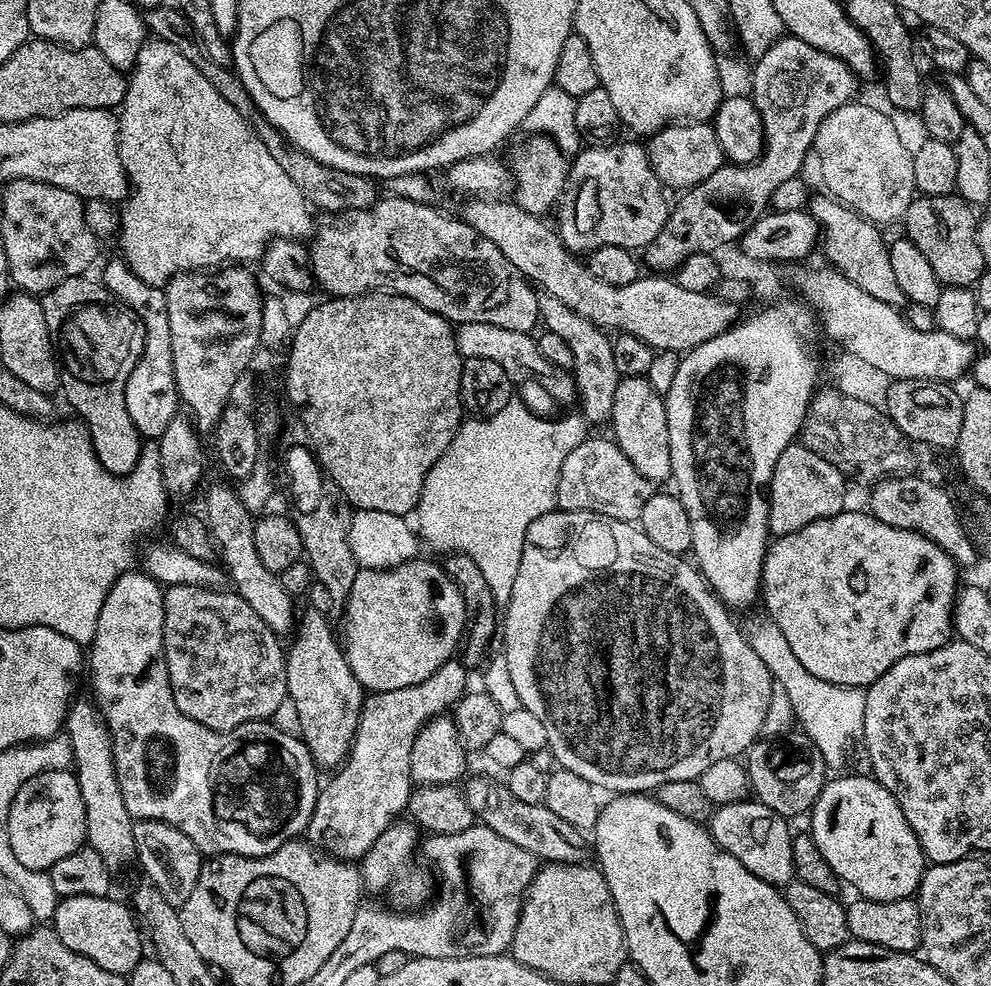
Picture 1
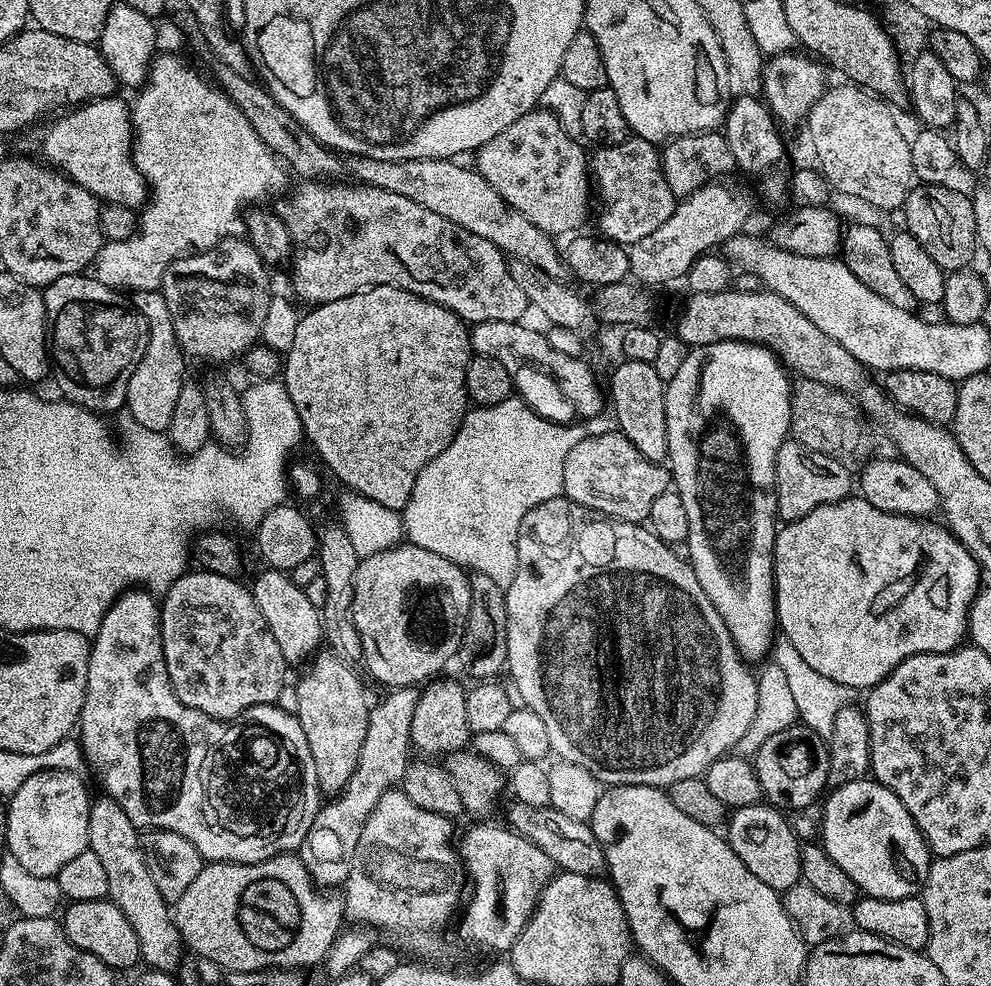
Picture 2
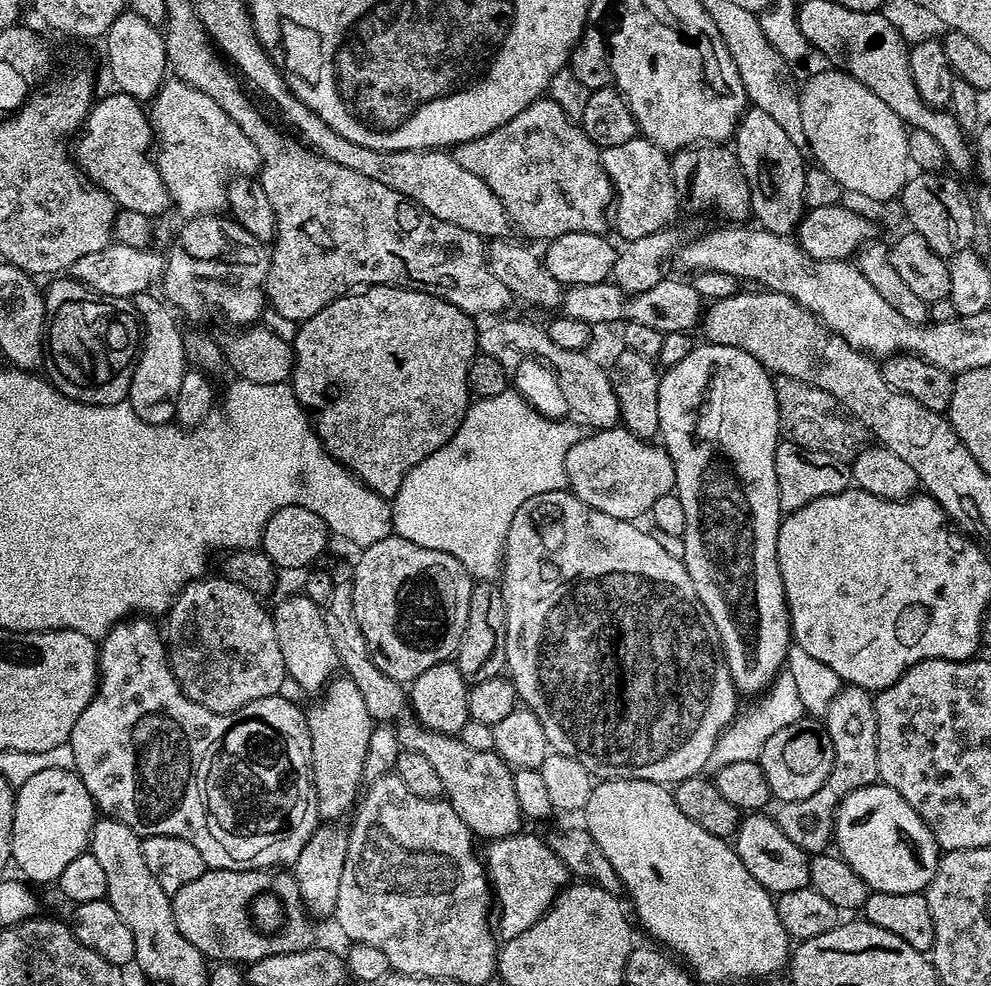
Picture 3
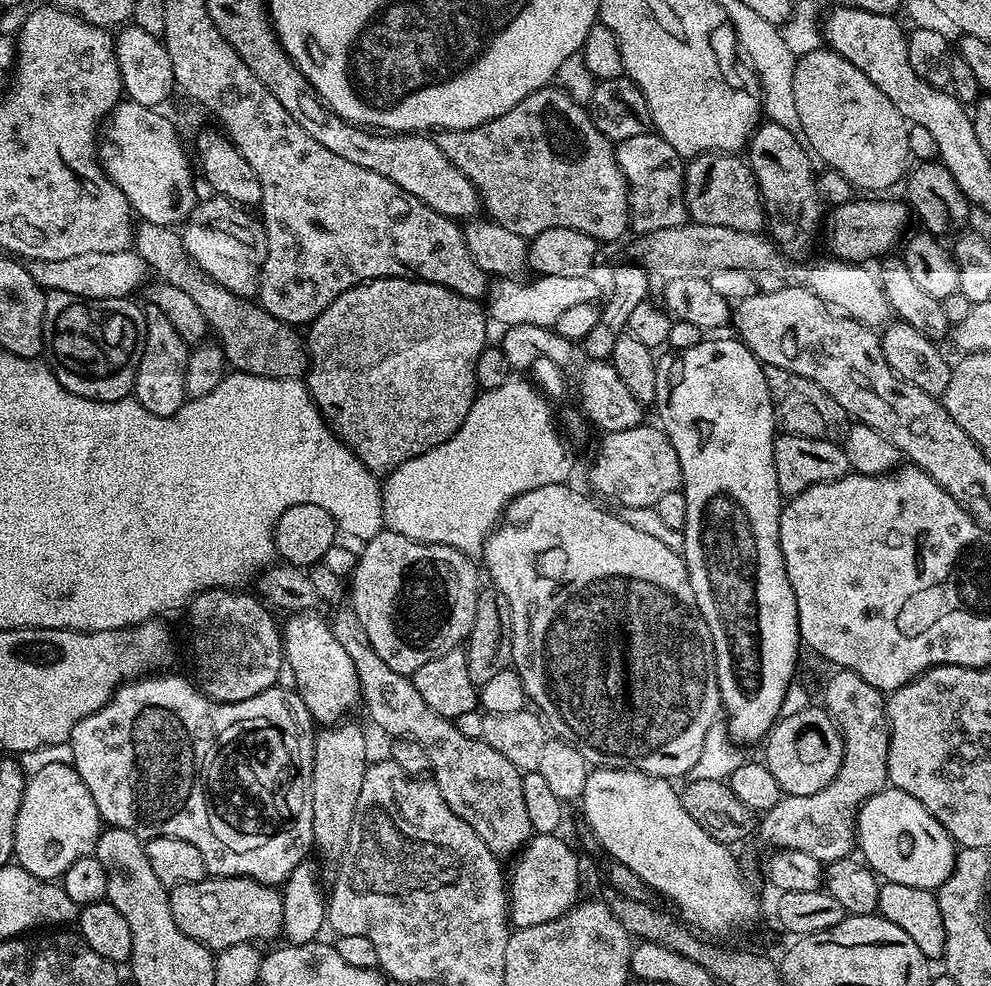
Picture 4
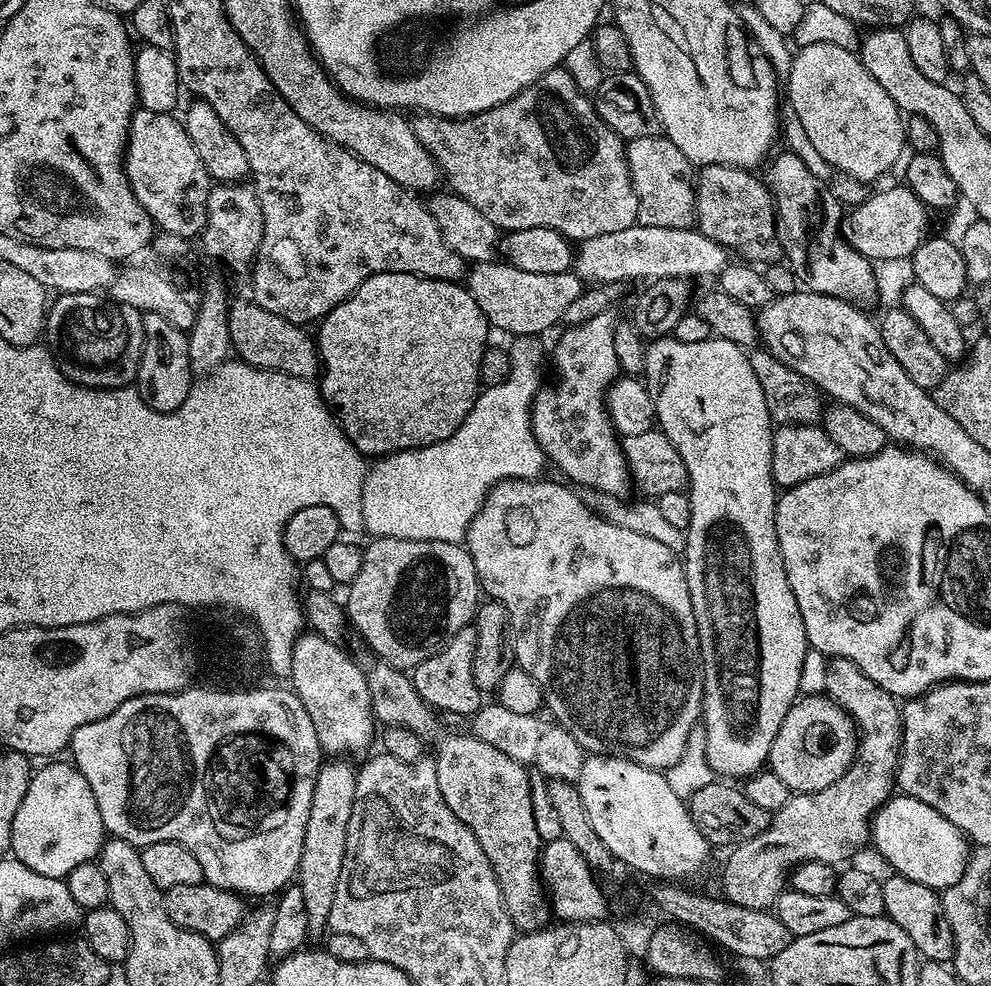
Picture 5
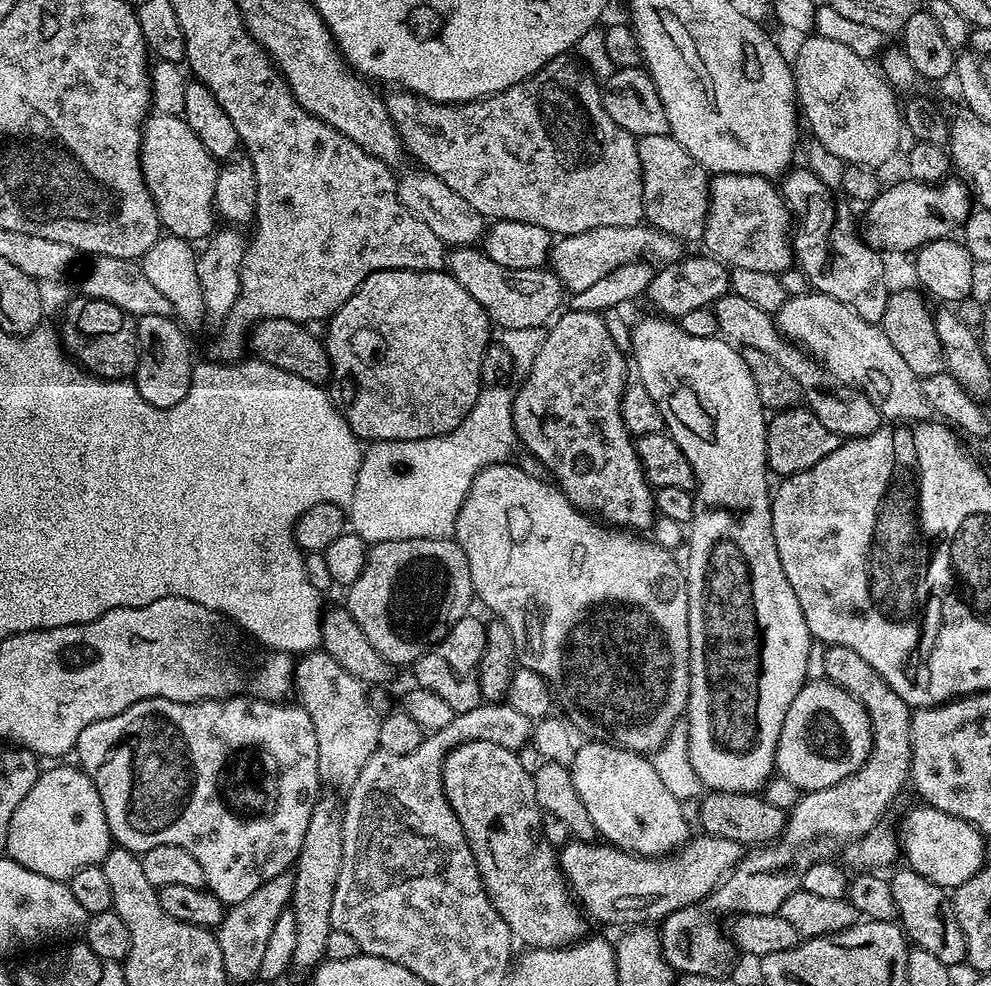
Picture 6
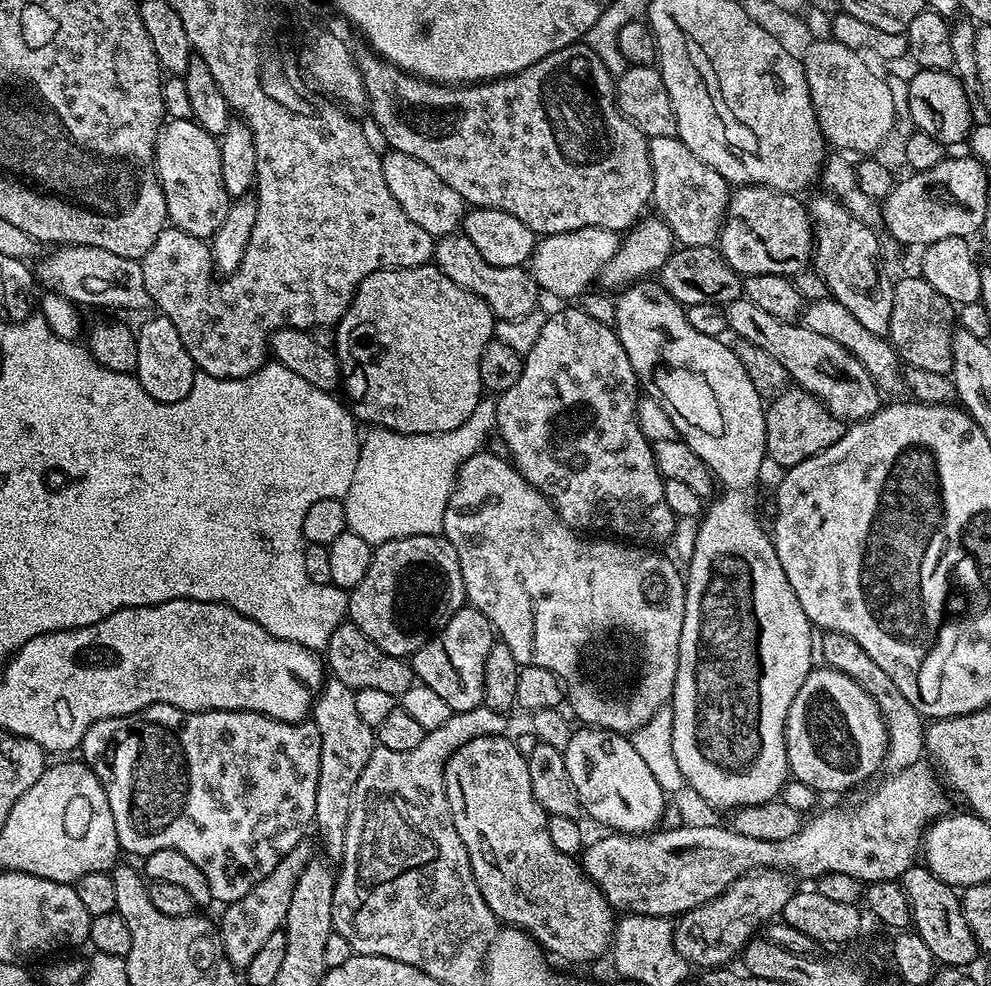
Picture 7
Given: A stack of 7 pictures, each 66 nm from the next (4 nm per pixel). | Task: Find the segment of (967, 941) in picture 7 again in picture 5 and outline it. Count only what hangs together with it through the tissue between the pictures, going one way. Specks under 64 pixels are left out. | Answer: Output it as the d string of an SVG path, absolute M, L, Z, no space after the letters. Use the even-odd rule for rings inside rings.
M888 874L882 880L882 902L884 915L898 922L898 926L910 934L910 942L914 942L917 953L924 960L951 961L956 952L954 934L950 930L950 922L944 913L944 901L937 889L922 886L922 882L914 882L905 876Z

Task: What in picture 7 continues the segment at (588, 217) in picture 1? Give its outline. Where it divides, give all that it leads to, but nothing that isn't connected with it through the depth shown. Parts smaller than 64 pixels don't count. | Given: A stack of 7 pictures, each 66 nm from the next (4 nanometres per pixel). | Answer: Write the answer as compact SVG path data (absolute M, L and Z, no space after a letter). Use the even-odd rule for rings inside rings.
M677 135L651 137L648 149L652 167L650 204L655 215L670 226L677 245L685 248L713 247L719 241L720 227L724 225L724 216L728 212L728 180L722 178L714 166L706 166L706 162L690 151Z

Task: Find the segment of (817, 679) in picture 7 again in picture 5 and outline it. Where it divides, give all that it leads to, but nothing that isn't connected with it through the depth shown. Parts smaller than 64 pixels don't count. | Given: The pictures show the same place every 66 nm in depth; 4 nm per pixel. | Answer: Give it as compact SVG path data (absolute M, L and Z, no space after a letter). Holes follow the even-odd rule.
M801 695L793 704L792 709L782 718L782 726L770 746L770 754L766 761L767 767L788 787L789 793L798 792L817 792L826 790L830 782L838 782L842 774L851 766L856 758L856 745L858 743L858 729L852 723L851 716L835 704L833 700L828 699L827 695L820 696Z

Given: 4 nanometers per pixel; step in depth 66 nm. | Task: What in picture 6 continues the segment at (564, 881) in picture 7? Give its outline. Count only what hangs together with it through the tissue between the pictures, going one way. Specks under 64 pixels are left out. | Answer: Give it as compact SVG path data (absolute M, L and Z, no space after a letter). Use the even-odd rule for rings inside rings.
M471 740L460 744L444 759L444 793L478 862L484 888L513 937L528 948L564 948L585 939L589 921L560 871L557 849L546 842L542 830L544 818L534 794L532 772L524 769L520 758L494 742Z

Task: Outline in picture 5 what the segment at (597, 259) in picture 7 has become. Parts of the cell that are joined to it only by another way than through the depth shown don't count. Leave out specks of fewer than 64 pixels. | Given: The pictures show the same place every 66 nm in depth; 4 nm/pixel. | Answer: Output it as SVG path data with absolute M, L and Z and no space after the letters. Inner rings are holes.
M639 222L626 230L614 230L614 234L598 234L598 238L590 238L579 245L574 256L574 271L581 281L592 286L616 286L619 280L678 280L688 276L719 277L725 264L729 263L730 253L718 242L706 238L695 227L667 228L666 226L646 226Z

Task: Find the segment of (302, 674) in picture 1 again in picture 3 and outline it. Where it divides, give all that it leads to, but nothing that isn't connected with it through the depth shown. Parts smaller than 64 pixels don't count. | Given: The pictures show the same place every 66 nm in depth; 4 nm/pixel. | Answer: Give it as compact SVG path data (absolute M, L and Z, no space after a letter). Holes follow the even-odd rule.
M333 679L316 699L320 698L306 708L316 815L324 822L340 822L344 815L349 815L361 795L366 750L370 746L374 721L370 710L366 710L366 702L362 702L362 693L350 679Z

